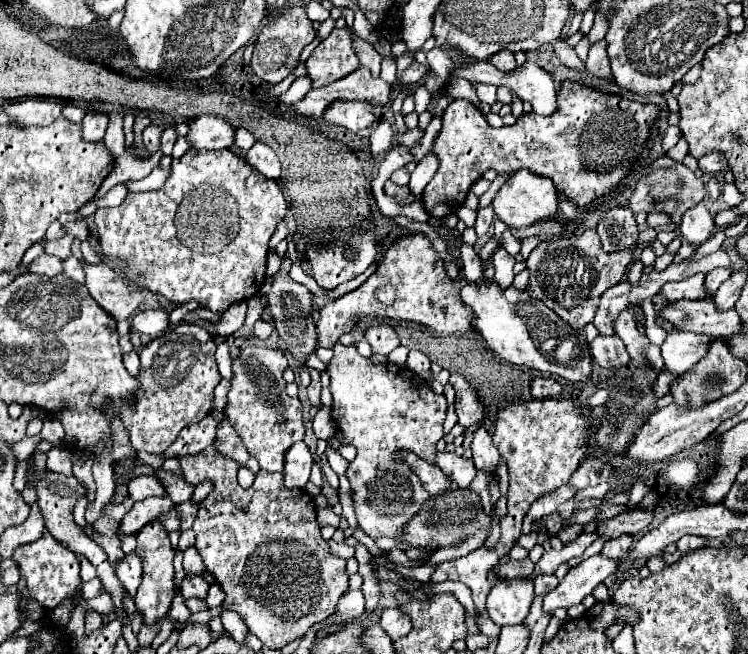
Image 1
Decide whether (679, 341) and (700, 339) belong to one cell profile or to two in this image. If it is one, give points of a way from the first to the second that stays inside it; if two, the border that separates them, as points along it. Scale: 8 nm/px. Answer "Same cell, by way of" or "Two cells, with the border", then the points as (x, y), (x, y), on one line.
Same cell, by way of (689, 339)

